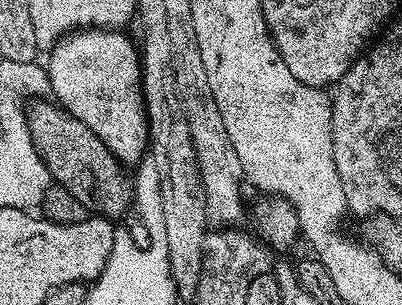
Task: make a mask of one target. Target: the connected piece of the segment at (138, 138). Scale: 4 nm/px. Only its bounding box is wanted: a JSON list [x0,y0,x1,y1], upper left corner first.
[48,29,150,165]

